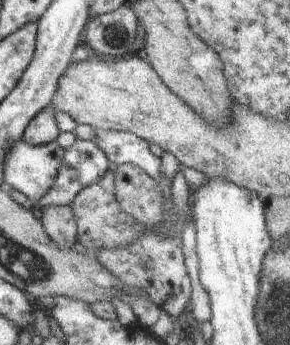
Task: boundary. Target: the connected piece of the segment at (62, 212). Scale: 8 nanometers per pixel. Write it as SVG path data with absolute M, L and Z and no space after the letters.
M52 205L40 209L38 218L46 235L58 245L58 247L74 248L77 239L77 225L72 207L69 205Z

